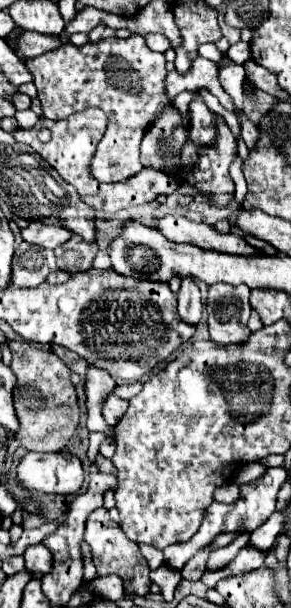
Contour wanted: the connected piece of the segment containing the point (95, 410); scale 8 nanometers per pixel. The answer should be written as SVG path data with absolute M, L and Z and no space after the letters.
M91 365L87 369L85 389L87 389L87 429L113 437L113 429L105 423L105 419L101 415L107 393L111 393L115 389L113 377L109 373L105 373L103 369L97 369Z

